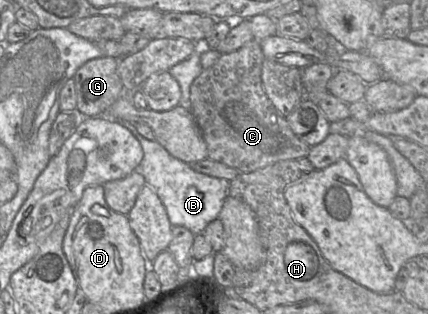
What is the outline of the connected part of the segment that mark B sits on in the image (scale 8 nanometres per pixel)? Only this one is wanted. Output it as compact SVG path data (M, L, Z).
M117 121L139 141L144 155L138 171L144 176L146 185L150 186L160 198L172 226L183 226L194 235L198 235L210 222L219 219L225 199L229 196L229 181L194 171L189 164L172 156L156 140L147 140L140 135L134 123Z

